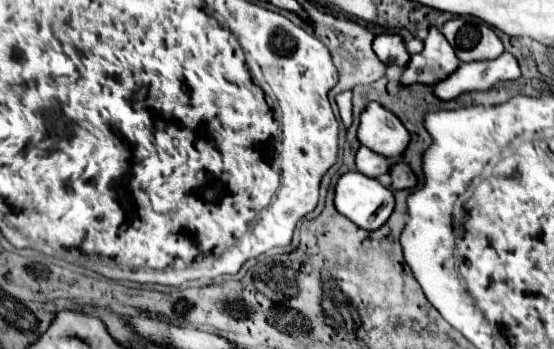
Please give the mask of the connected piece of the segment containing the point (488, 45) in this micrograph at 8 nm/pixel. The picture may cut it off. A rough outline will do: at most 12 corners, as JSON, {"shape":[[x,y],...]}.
{"shape":[[449,19],[441,33],[461,63],[489,61],[503,43],[487,23]]}

